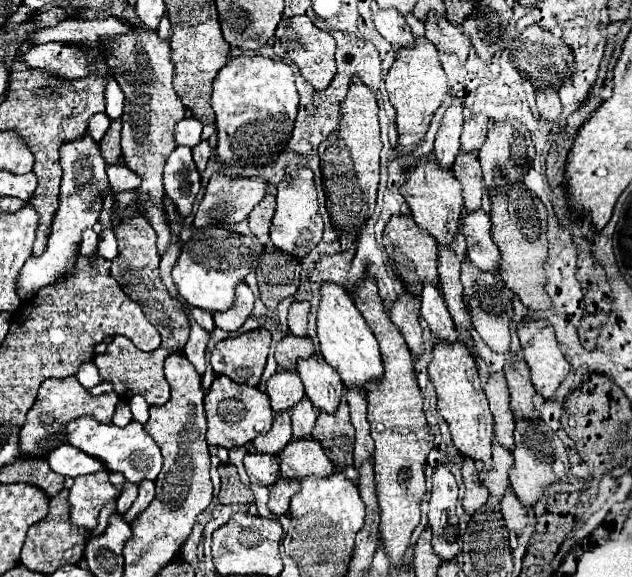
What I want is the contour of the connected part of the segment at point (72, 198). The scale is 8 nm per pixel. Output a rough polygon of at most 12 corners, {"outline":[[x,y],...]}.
{"outline":[[91,135],[63,143],[59,209],[47,249],[29,257],[17,295],[73,273],[81,233],[109,185]]}

